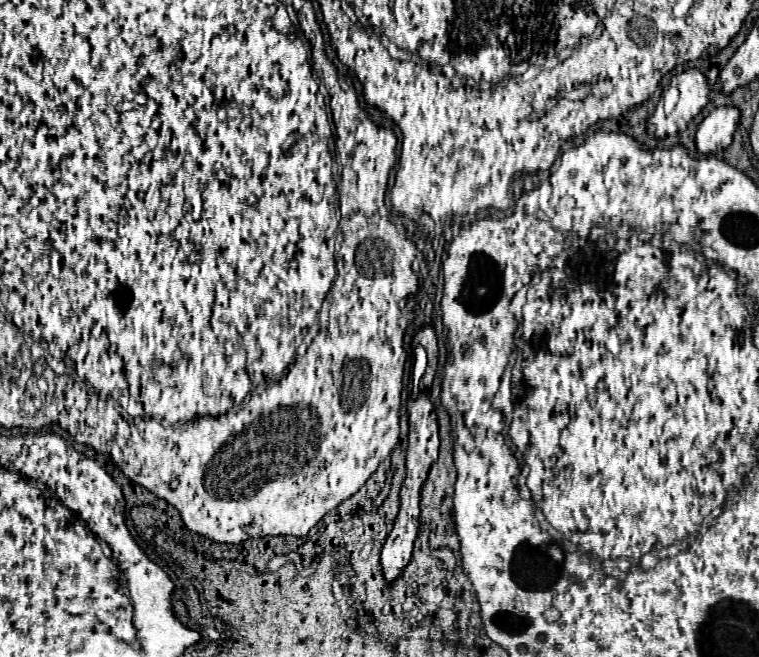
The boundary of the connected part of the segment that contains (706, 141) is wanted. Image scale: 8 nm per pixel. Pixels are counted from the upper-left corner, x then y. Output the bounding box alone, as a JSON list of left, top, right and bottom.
[695,106,741,154]

